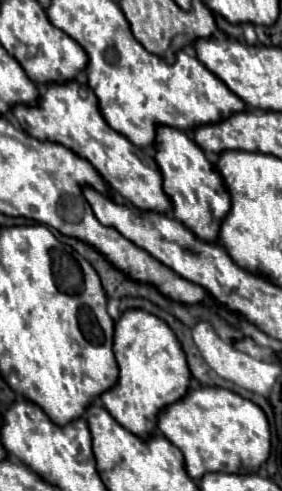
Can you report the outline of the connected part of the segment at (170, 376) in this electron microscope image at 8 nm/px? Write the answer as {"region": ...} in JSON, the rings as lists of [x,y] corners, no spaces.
{"region":[[[126,310],[116,322],[114,356],[120,378],[114,388],[102,394],[102,404],[126,430],[148,440],[158,434],[158,412],[162,412],[166,404],[182,400],[190,388],[192,374],[182,344],[164,320],[144,310]]]}

